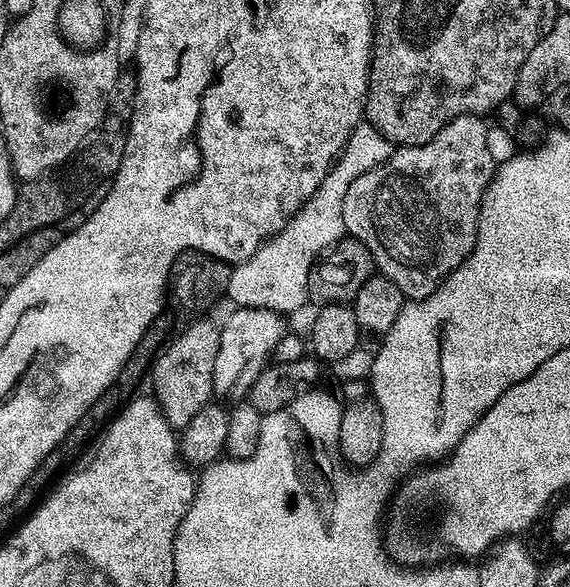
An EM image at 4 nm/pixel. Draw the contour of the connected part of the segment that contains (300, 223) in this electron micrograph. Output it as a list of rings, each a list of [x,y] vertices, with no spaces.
[[[361,121],[350,133],[340,158],[328,170],[319,189],[305,199],[297,211],[292,212],[291,219],[281,231],[269,235],[250,258],[233,268],[230,285],[227,286],[229,301],[236,307],[277,313],[296,311],[300,306],[305,306],[308,303],[308,274],[313,263],[327,247],[345,238],[342,201],[346,201],[350,185],[354,185],[362,173],[385,163],[393,150],[394,144],[382,137],[372,123]]]

